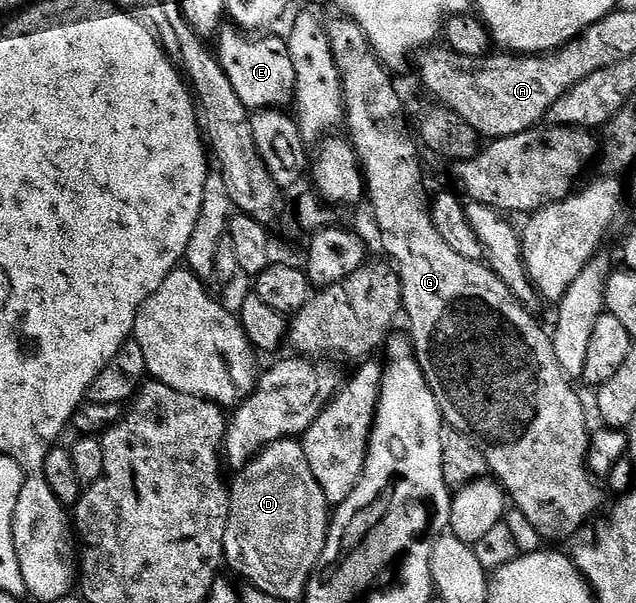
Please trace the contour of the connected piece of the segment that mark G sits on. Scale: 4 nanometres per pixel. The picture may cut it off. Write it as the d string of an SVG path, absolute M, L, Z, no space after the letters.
M339 18L334 20L332 24L329 22L326 28L330 49L333 51L334 61L337 63L338 73L343 83L343 122L346 126L348 125L346 135L352 147L355 149L357 157L360 158L360 165L364 172L364 181L366 184L366 199L367 202L372 202L372 211L376 214L377 225L380 226L380 243L384 246L385 253L396 262L394 267L400 277L400 288L402 289L402 297L404 298L402 311L405 316L408 314L408 327L412 330L410 332L412 350L416 356L418 365L422 369L422 373L426 377L428 388L432 390L434 397L438 401L440 412L444 414L445 424L451 430L453 427L454 430L461 431L464 435L468 435L472 431L473 437L480 442L480 447L478 447L479 454L482 456L487 470L489 472L493 471L491 474L504 488L511 506L513 503L524 514L525 521L542 538L568 539L571 535L578 534L588 522L589 526L601 514L602 508L605 506L605 492L603 490L600 492L596 488L597 480L594 478L588 465L590 426L588 427L588 415L584 412L584 403L580 400L579 393L572 388L575 387L573 380L564 374L562 365L558 365L558 357L554 357L554 345L552 344L551 334L547 330L544 332L543 325L532 316L533 312L525 307L524 304L520 303L518 297L514 297L514 293L510 293L506 281L498 278L491 267L488 266L487 262L466 257L462 253L450 249L450 245L446 245L446 241L442 241L442 233L438 233L438 229L432 220L430 194L428 195L427 189L424 188L424 167L420 164L419 159L421 148L418 146L413 132L408 132L408 123L404 120L404 99L400 96L400 91L396 88L395 81L392 80L394 78L393 72L388 70L384 66L383 61L376 55L375 49L373 49L371 42L362 29L362 25L356 23L352 18Z

